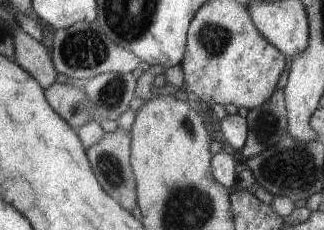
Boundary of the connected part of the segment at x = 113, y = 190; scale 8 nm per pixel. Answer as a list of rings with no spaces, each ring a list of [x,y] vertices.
[[[117,127],[85,149],[99,186],[125,210],[135,206],[136,182],[131,170],[130,133]]]

